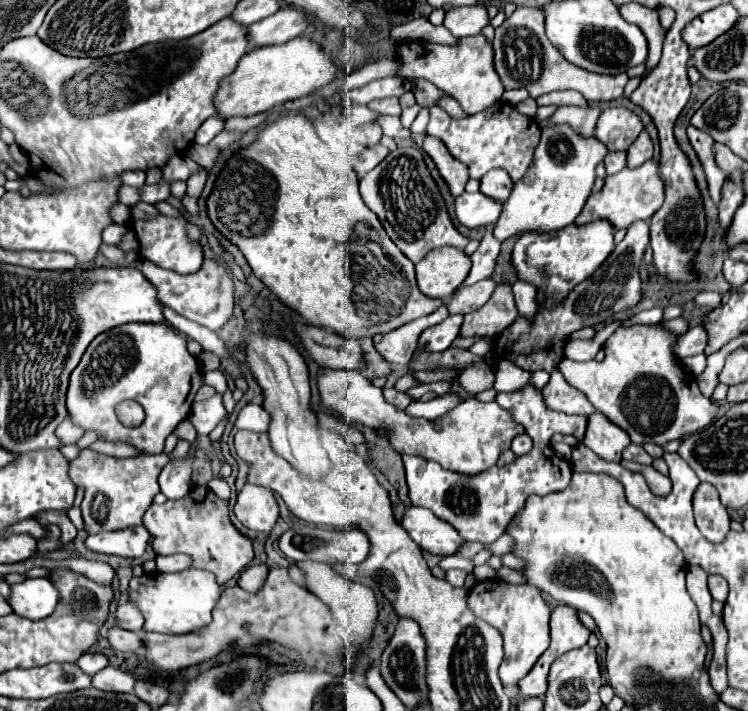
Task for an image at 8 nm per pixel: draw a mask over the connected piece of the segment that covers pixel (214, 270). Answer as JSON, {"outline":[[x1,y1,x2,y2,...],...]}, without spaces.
{"outline":[[205,256,205,262,203,266,193,272,193,274,177,274,177,272,169,272,169,270,163,270,161,266,149,262,149,260,143,260,143,258,137,258,131,268,137,268,157,290,157,298,167,304,169,308,173,308,177,314,209,328,209,330,219,330,231,316,233,312,233,294,235,294,235,286,233,286,233,280,231,276,227,274,225,266,209,256]]}

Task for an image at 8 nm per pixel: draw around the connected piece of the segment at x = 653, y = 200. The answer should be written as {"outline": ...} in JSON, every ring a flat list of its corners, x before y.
{"outline":[[647,160,641,168,635,170,625,168,619,174,607,176,601,192,591,194,587,198,587,204,577,216,575,224,581,226,595,220,607,220,615,230,619,230,619,228,627,228,637,220,649,220,661,208,661,204,663,204,663,188,661,188,661,180,657,180,657,162]]}

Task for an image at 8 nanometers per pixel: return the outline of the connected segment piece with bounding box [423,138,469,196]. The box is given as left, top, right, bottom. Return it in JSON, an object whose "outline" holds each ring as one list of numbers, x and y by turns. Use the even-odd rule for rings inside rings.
{"outline":[[425,138,423,142,423,150,431,156,431,160,435,162,441,178,447,182,451,196,459,196,465,192,465,184,469,180,469,174,465,170,465,166,455,160,453,156,449,156,449,150,445,146,439,144,439,140,433,138]]}

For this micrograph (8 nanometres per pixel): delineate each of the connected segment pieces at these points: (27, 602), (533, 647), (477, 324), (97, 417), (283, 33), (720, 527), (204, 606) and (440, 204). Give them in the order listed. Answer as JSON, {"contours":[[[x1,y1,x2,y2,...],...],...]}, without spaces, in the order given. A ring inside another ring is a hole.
{"contours":[[[27,578,11,586,11,596,7,602,15,614,29,620,41,620,55,610,57,600,57,590,49,578]],[[485,580,471,588,469,608,477,618,493,624,505,638,505,658,499,668,503,684,515,686,537,662,549,646,549,616,551,608,545,604,541,592,533,584,513,586,503,580]],[[499,284,491,298,475,312,469,312,463,316,461,332,459,336,469,338,485,338,485,336,497,336,501,334,515,318,517,308,513,300,513,292,507,284]],[[137,322,137,324,123,324,117,326,109,332,99,334,89,348,85,350,85,356,77,364,77,368,71,372,69,378,69,388,65,396,65,406,69,420,87,430,97,432,105,442,125,442,133,448,137,448,141,454,161,454,163,452,163,442,165,438,173,432,173,428,185,420,191,412,191,402,187,402,189,396,195,396,195,392,203,386,203,374,199,370,197,358,193,358,187,352,187,340,181,336,175,328,167,326,165,322,161,324,147,324,147,322],[123,400,135,400,143,406,145,410,145,420,137,428,125,428,117,418,115,418,115,406]],[[285,6,277,10,273,16,267,16,265,20,251,24,247,28,247,36,253,48,269,46,269,44,285,44,291,38,301,36,307,26,309,20,301,10]],[[707,482,699,484,693,496,693,508,695,508,695,524,701,530,701,534,713,544,723,542,727,538,731,520,727,508,721,504,717,496,717,490,711,484]],[[187,568,173,574,151,572,129,582,129,598,137,602,145,616,143,630,161,632,161,634,185,634,193,632,211,620,211,610,221,596,221,586,215,576,207,570]],[[417,146,397,148,389,152,379,166,375,166,369,174,361,178,361,196,365,204,373,212,377,212,383,228,387,230,395,246,413,264,419,262,433,248,455,246,463,250,469,242,453,226,445,202,441,198,441,192,433,182,433,178,429,176,429,170,423,162,423,152]]]}

